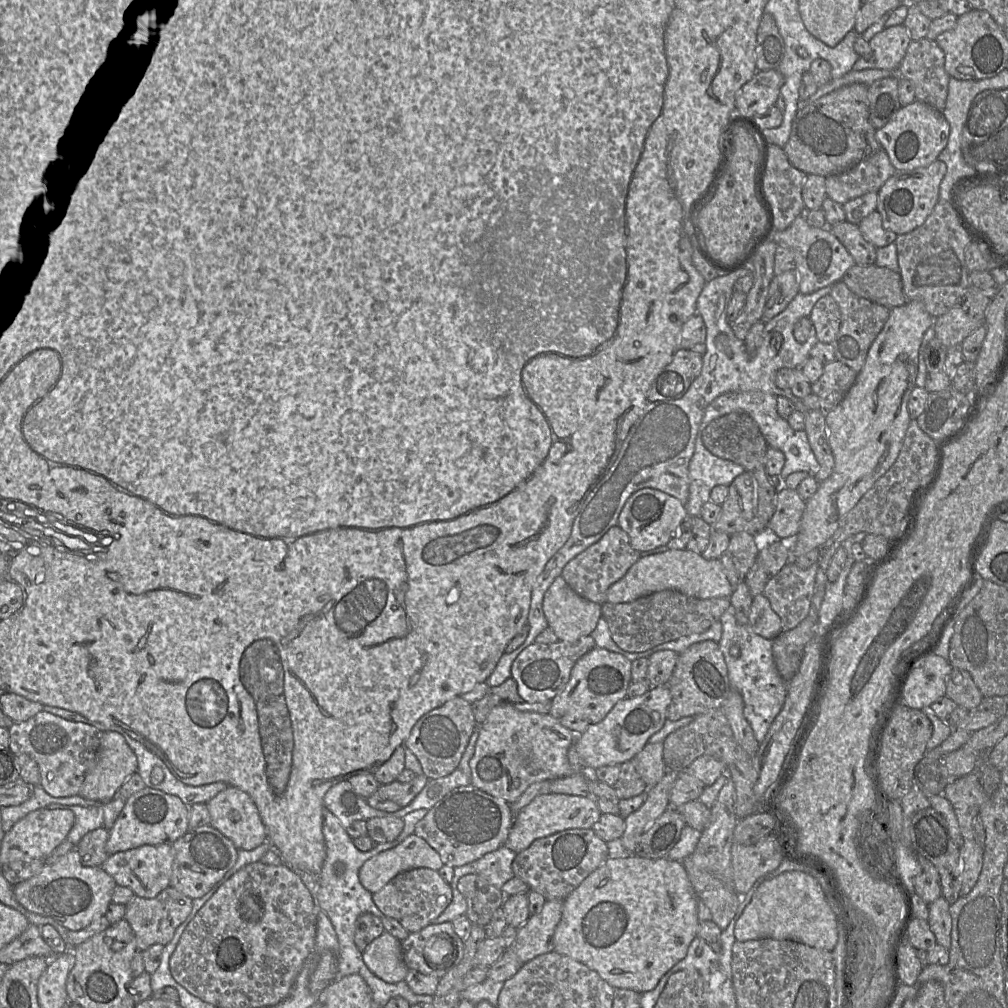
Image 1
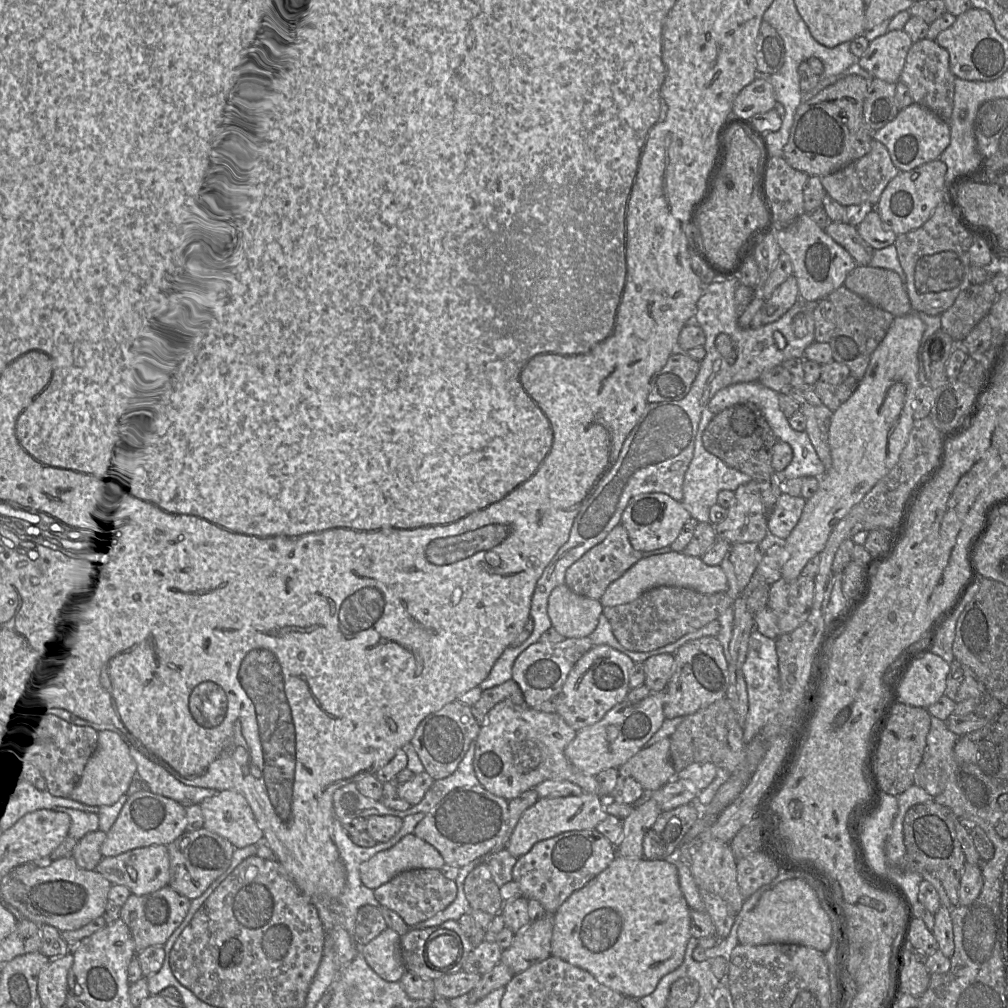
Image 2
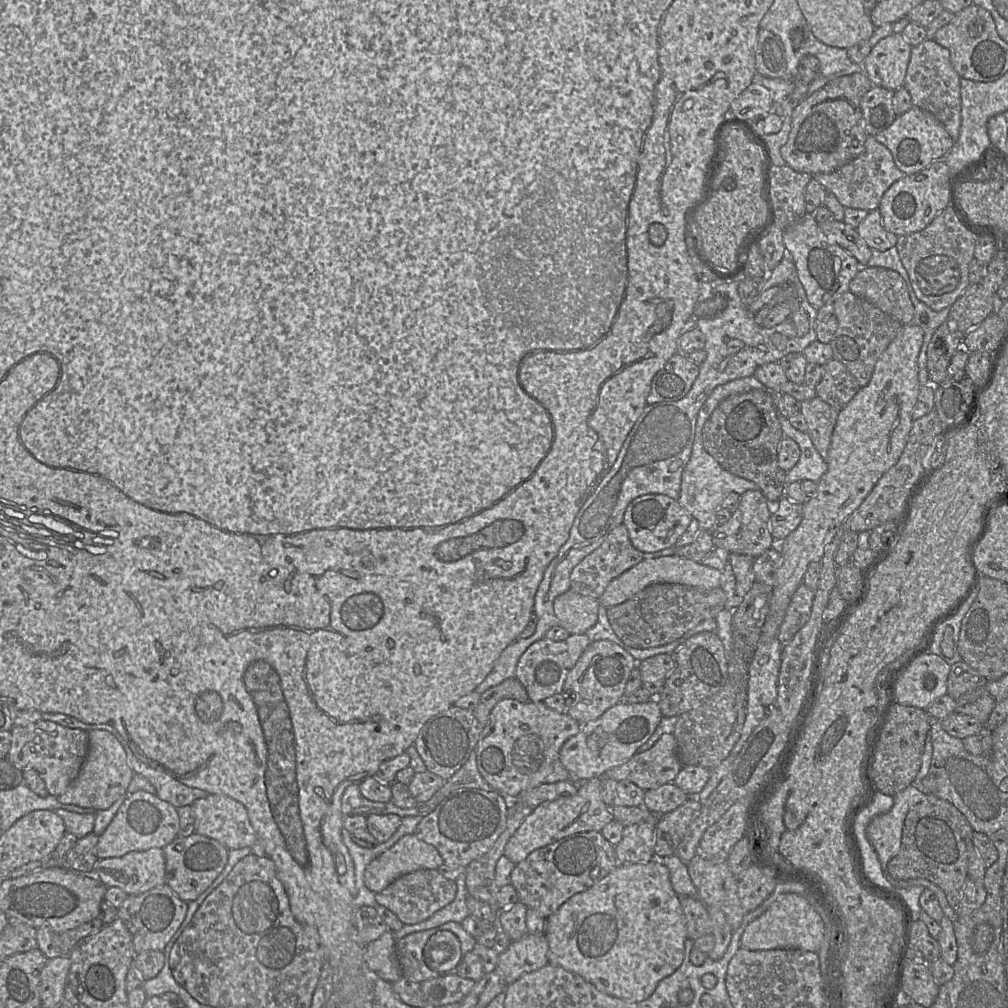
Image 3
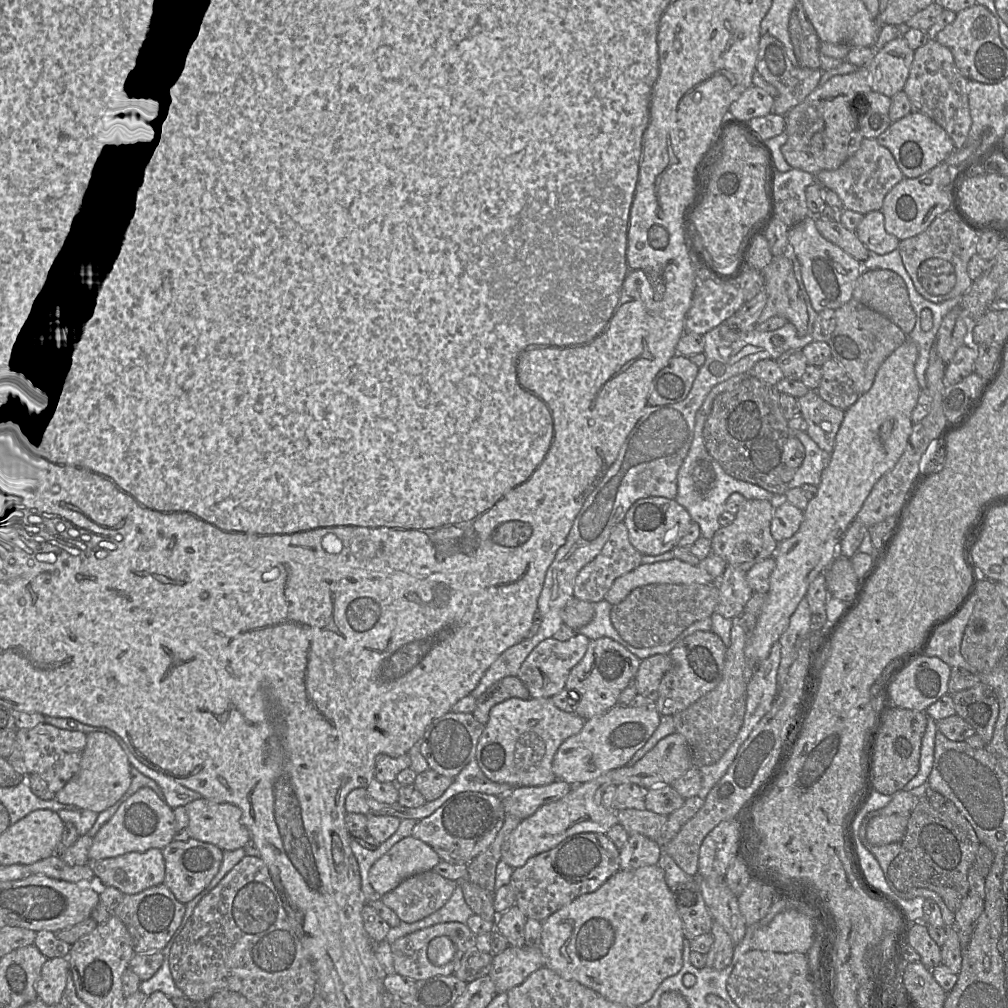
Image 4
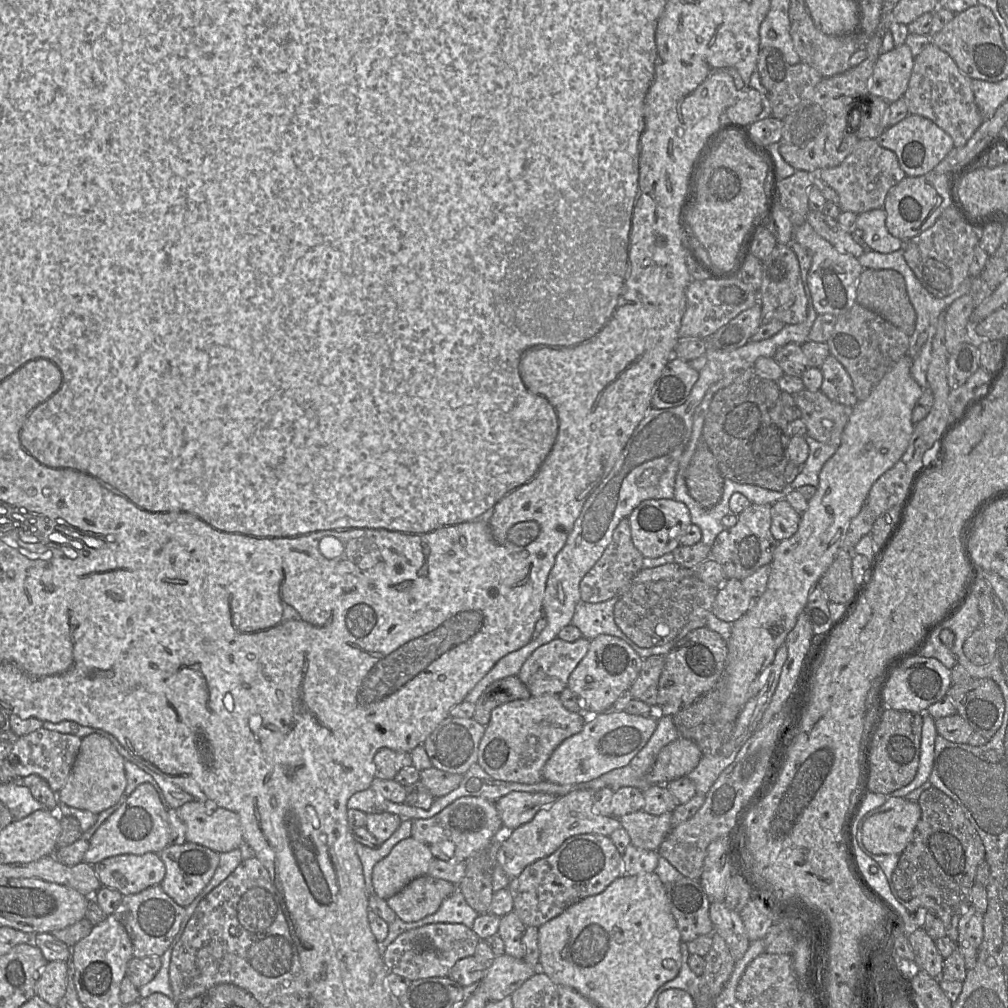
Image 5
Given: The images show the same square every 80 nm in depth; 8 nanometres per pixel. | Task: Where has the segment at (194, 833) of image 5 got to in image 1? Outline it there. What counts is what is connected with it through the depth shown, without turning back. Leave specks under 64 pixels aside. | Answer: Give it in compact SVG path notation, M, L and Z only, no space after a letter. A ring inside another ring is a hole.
M228 786L206 803L210 816L210 825L228 837L239 850L252 850L267 841L267 832L259 811L249 794Z

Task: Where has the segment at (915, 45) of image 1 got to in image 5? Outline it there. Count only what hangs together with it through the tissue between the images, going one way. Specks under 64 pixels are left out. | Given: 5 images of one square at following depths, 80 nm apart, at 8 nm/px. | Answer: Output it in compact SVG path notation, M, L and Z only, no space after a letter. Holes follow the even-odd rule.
M930 42L920 54L914 57L908 87L903 95L909 114L928 118L951 136L955 147L964 146L984 121L974 100L971 81L972 79L960 72L954 60L946 52Z

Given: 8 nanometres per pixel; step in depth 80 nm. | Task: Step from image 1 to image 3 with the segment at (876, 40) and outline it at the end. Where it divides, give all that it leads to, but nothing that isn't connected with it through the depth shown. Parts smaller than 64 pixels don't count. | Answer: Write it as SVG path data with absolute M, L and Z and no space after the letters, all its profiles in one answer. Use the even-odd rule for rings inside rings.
M892 33L871 48L870 53L862 63L863 71L873 85L895 91L903 86L911 48L912 46L906 41L902 33Z

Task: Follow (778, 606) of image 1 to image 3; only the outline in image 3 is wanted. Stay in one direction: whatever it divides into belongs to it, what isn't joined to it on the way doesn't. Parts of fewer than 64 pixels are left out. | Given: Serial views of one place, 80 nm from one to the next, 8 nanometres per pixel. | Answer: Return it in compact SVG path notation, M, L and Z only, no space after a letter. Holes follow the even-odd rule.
M804 583L798 587L792 596L777 635L777 639L782 645L791 641L795 634L808 622L814 597L815 591L811 590Z

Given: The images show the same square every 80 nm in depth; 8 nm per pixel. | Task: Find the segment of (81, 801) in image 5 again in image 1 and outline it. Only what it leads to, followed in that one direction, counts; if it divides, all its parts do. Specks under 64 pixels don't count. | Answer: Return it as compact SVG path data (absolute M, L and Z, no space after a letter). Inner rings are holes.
M105 731L96 764L86 774L79 796L96 802L109 802L137 769L137 757L125 738L117 732Z

